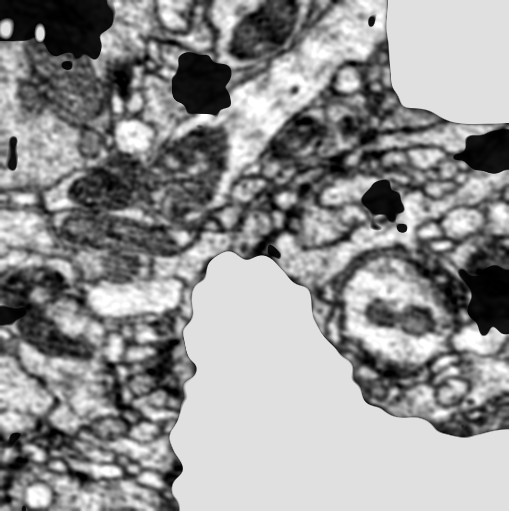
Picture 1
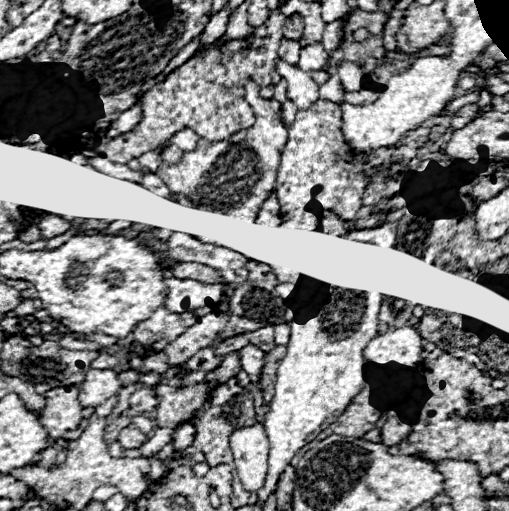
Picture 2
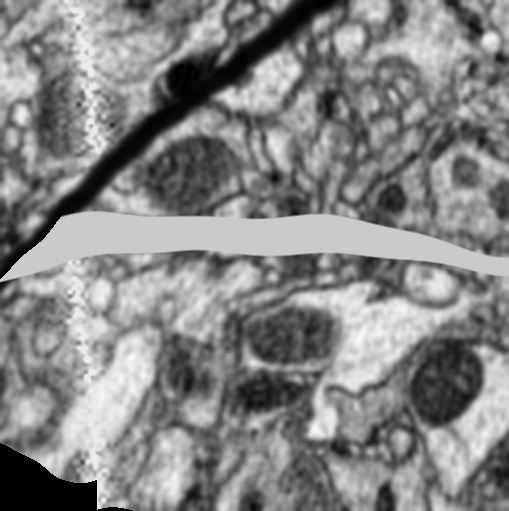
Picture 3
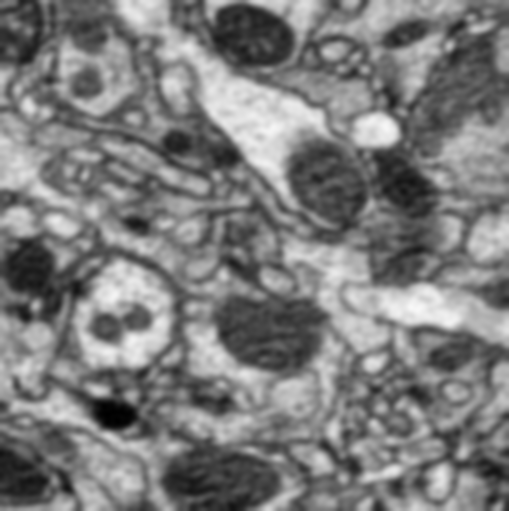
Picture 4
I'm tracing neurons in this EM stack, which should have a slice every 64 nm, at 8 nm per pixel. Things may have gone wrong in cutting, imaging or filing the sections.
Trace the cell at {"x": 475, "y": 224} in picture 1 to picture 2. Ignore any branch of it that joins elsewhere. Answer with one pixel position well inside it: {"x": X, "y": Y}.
{"x": 100, "y": 384}

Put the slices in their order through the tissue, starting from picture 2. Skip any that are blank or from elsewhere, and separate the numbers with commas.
2, 3, 4, 1

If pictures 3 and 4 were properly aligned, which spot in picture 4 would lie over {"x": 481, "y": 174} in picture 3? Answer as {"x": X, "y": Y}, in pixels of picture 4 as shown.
{"x": 79, "y": 67}

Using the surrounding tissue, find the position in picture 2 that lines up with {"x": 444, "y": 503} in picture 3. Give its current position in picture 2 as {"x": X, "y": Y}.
{"x": 448, "y": 477}

